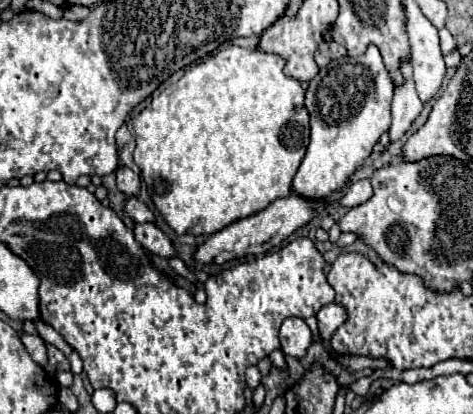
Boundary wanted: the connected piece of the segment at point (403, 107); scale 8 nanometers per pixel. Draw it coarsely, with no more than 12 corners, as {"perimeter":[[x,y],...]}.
{"perimeter":[[399,61],[403,83],[391,105],[391,141],[403,137],[423,103],[415,91],[411,65]]}

